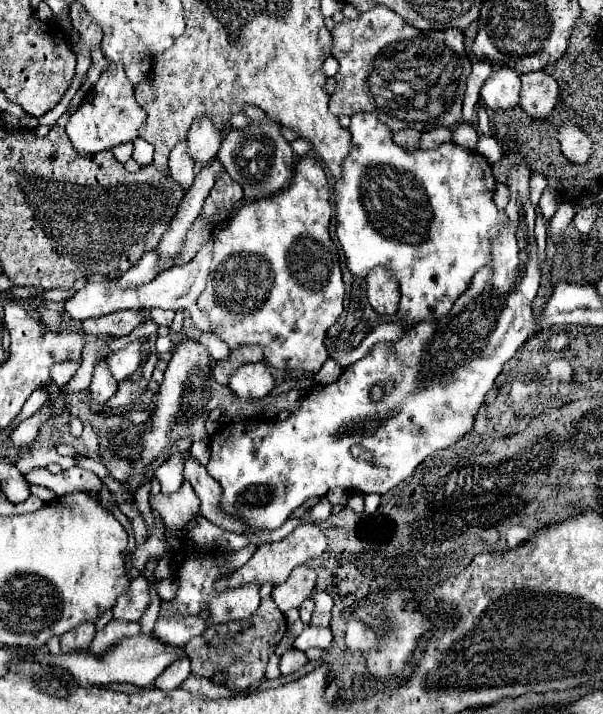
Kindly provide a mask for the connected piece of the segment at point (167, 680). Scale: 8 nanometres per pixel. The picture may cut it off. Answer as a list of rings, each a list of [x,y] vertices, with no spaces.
[[[182,658],[176,660],[172,666],[168,666],[162,676],[156,678],[156,688],[162,692],[172,692],[176,688],[180,688],[180,684],[190,676],[190,660]]]

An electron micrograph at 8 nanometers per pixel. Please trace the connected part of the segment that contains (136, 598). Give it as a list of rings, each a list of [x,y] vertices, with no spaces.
[[[138,576],[130,582],[128,592],[122,598],[118,598],[116,606],[112,608],[112,618],[122,622],[138,622],[148,604],[150,604],[148,580],[144,576]]]

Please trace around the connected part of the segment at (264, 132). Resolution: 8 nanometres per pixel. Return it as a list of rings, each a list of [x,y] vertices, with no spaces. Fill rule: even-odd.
[[[266,118],[260,124],[250,122],[246,128],[232,130],[226,140],[222,142],[222,148],[218,152],[220,162],[224,164],[226,172],[240,182],[244,188],[244,198],[246,200],[258,200],[258,198],[268,198],[286,188],[292,180],[292,170],[294,170],[294,154],[290,144],[280,136],[278,122],[272,118]],[[254,128],[258,130],[254,134]]]

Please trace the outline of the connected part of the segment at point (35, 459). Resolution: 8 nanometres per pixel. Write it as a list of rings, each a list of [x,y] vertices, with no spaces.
[[[48,420],[40,426],[40,434],[38,434],[38,442],[34,446],[30,446],[14,464],[18,466],[18,470],[22,474],[26,474],[28,470],[32,468],[42,468],[42,466],[48,466],[52,462],[58,462],[62,464],[64,468],[70,468],[74,466],[74,458],[62,458],[58,452],[56,452],[56,442],[54,442],[54,422]]]

